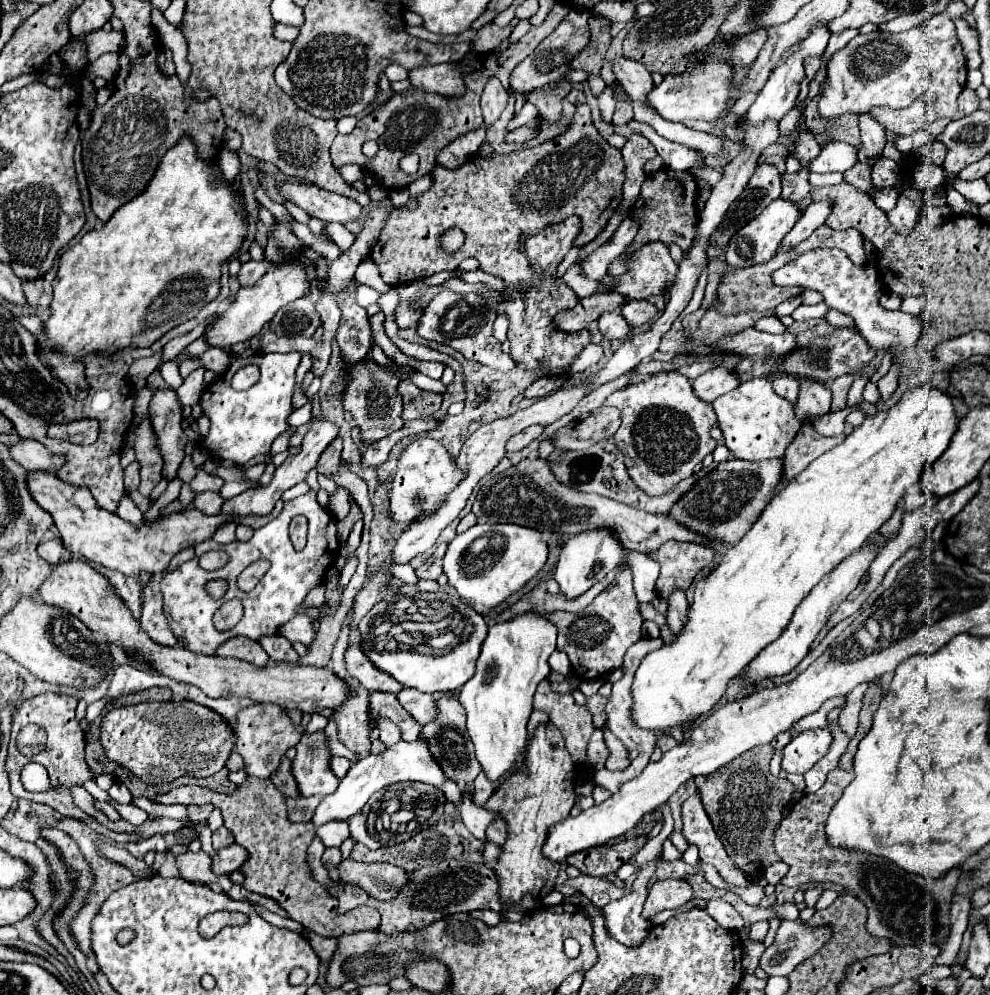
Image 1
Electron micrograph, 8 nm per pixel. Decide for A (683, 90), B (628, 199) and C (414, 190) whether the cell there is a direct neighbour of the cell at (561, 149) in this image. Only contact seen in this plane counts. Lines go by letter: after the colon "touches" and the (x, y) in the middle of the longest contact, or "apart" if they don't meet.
A: apart
B: touches (624, 177)
C: touches (427, 189)

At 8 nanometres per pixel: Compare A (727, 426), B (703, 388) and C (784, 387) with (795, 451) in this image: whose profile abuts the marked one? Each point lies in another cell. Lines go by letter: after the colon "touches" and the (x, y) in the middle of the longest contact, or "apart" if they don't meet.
A: touches (792, 440)
B: apart
C: apart

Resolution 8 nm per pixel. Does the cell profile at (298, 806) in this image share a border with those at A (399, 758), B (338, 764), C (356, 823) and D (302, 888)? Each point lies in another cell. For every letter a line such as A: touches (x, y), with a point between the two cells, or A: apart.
A: touches (317, 807)
B: apart
C: apart
D: touches (290, 818)

